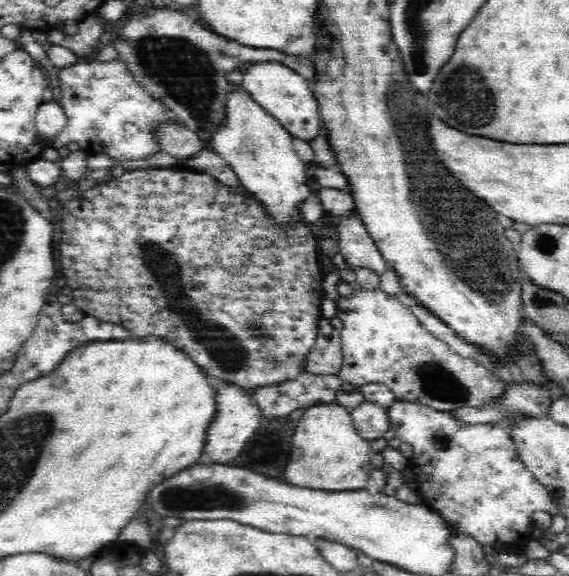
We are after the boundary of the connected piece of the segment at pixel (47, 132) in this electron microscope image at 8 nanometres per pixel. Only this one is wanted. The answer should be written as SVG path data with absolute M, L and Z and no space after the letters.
M44 101L35 112L38 138L46 147L51 147L50 142L60 135L66 125L66 113L57 101Z

